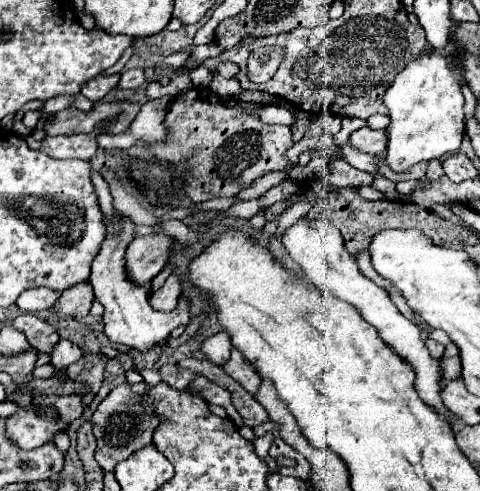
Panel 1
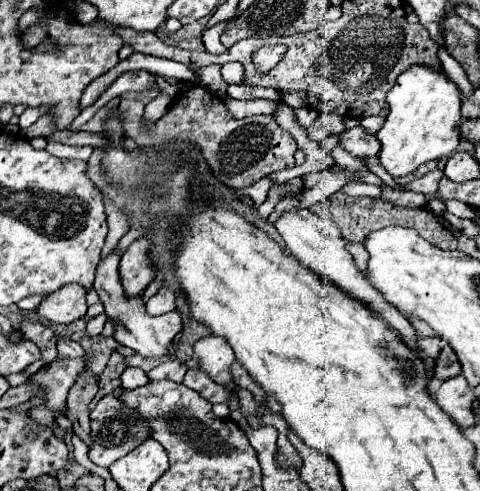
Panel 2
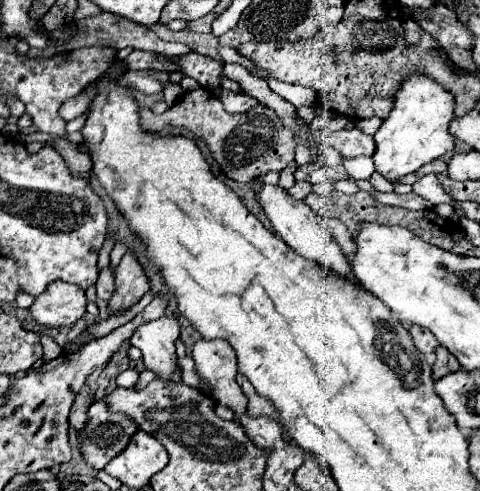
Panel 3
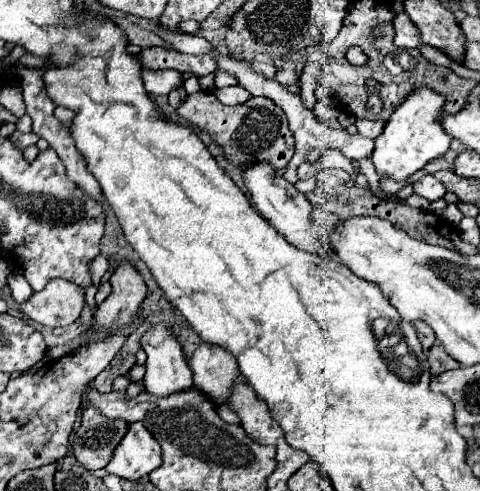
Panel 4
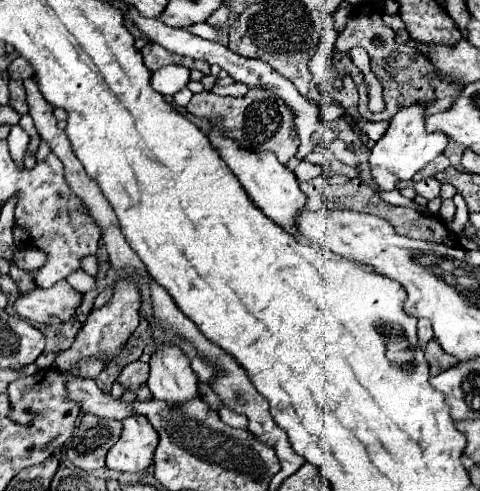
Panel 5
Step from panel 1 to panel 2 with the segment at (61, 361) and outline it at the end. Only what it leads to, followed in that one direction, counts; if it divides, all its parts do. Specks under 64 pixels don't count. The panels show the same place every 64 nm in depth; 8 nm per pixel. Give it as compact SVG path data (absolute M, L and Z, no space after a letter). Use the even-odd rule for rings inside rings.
M62 339L57 342L58 358L73 359L85 356L81 345L71 339Z

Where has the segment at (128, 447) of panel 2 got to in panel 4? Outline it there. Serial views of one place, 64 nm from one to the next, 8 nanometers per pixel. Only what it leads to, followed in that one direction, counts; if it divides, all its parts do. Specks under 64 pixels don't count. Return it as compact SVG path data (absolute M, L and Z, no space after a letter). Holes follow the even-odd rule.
M88 406L74 436L74 456L88 470L100 470L110 462L116 446L122 442L126 432L126 420L106 418L98 408Z

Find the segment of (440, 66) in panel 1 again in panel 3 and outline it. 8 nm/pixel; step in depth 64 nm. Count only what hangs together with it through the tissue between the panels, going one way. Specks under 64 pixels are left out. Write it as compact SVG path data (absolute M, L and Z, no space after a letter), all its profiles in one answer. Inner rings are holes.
M408 74L394 96L394 108L390 116L374 134L376 154L372 160L376 170L388 180L398 180L410 172L416 172L422 164L452 152L454 136L448 132L448 126L456 118L454 104L452 92L444 90L440 84L434 84L430 76Z

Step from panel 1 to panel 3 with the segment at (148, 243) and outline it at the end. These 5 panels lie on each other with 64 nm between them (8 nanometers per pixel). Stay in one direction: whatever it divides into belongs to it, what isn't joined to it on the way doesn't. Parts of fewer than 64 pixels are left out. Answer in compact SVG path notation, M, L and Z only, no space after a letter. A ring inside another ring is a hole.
M128 250L122 262L116 266L116 294L108 302L112 312L122 312L134 306L150 290L150 280L144 274L134 250Z

